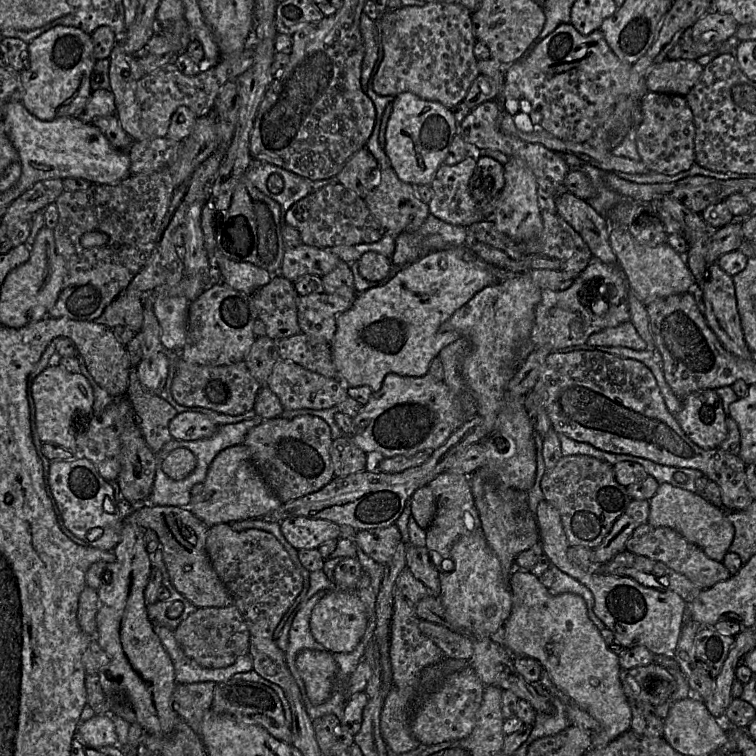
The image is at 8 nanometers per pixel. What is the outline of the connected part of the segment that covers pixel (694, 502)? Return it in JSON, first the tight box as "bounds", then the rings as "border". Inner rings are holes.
{"bounds":[648,483,735,561],"border":[[[669,483],[659,485],[649,504],[648,524],[671,528],[698,546],[710,559],[723,561],[735,533],[733,524],[726,517],[725,509],[712,505],[697,493],[674,487]]]}

